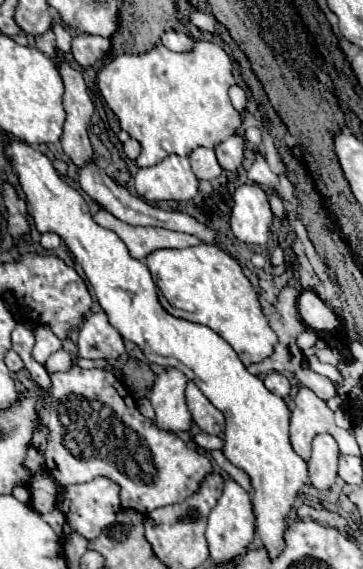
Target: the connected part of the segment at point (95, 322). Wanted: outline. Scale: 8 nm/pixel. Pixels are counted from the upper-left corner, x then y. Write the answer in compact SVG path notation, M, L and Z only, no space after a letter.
M104 311L92 313L84 319L78 331L78 355L82 359L106 359L114 361L124 353L120 333L108 323Z

